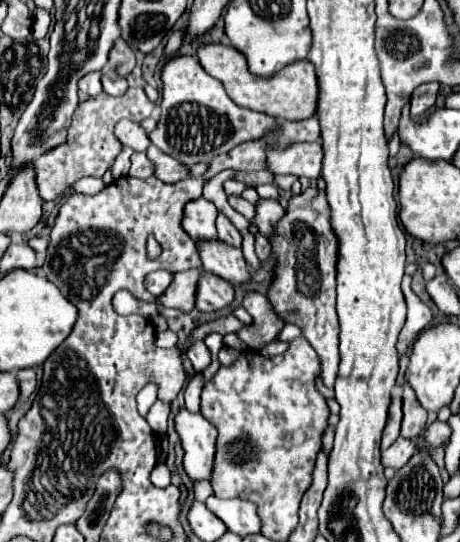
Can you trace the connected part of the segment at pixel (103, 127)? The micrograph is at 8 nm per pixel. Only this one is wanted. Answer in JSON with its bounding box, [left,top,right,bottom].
[34,89,154,201]

